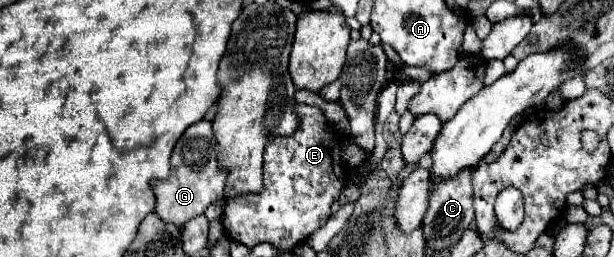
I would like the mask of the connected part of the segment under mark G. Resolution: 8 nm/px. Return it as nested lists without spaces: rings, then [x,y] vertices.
[[[201,119],[199,123],[191,125],[177,141],[173,155],[171,155],[169,179],[167,181],[151,181],[151,189],[157,197],[155,213],[165,223],[183,227],[189,219],[203,215],[209,205],[213,205],[215,201],[221,201],[225,197],[225,183],[227,183],[227,175],[225,175],[225,171],[221,171],[217,167],[211,123]]]

